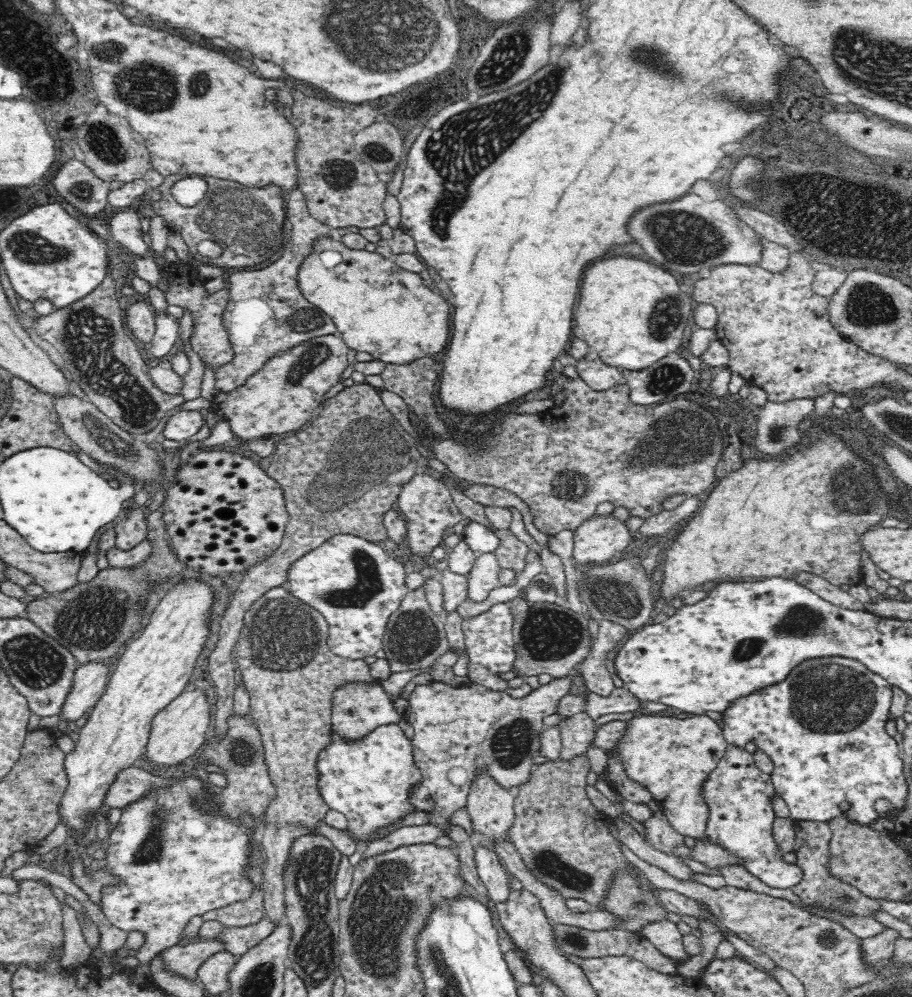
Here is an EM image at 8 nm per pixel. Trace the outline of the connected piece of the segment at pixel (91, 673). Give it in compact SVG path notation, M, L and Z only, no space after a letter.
M102 663L78 667L73 676L72 688L66 694L66 700L62 705L60 718L72 722L88 714L104 695L106 674L108 668Z

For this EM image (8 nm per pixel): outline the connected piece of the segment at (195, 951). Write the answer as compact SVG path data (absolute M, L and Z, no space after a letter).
M202 940L198 943L176 944L159 953L163 968L175 976L195 980L201 964L213 954L224 951L215 940Z

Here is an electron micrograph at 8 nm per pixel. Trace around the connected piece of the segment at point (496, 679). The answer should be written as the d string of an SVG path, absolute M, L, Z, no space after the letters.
M508 603L493 605L478 617L464 621L461 628L465 635L465 652L468 654L467 676L470 678L470 684L478 685L486 691L508 692L508 680L498 676L515 670L517 658L512 633L513 615Z

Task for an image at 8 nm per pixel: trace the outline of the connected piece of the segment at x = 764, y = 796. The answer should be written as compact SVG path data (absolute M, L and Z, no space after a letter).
M728 745L724 757L704 784L704 797L710 807L705 838L742 857L742 865L764 884L787 889L800 882L803 872L781 859L781 852L773 841L771 828L776 816L769 800L774 790L771 774L764 774L756 766L752 754L739 746Z

